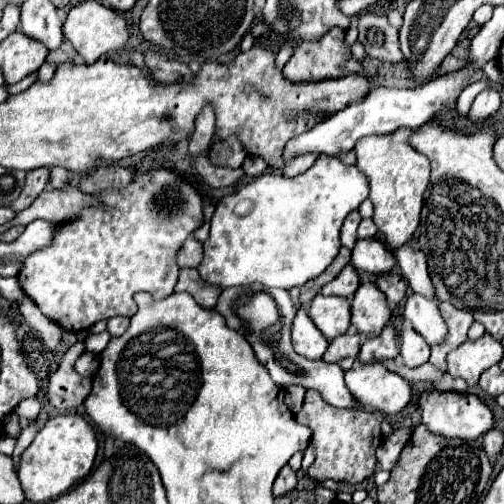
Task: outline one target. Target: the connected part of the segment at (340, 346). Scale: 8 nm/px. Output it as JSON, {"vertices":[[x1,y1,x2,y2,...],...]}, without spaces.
{"vertices":[[341,334,335,340,329,342,327,352,323,354,325,362,335,362,339,364,343,370,349,370,353,366,353,362,357,360,359,354,359,346,361,346,361,336,359,334]]}

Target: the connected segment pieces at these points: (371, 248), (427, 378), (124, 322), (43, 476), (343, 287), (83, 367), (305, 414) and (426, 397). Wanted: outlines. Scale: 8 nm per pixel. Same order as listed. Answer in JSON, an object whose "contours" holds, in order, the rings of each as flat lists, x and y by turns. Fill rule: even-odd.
{"contours":[[[365,238,365,240,357,240,353,248,351,264,357,270,369,274,385,274,397,264,397,260,383,242,379,242,377,238]],[[375,360,375,362,381,362,385,368,397,372,405,380,417,380,417,382,419,380,423,380,423,382,435,382,437,380,437,374,433,374,433,368,429,364,419,366,419,368,407,368,405,364,397,364,395,360]],[[115,316,107,321,107,331,112,337,119,337,129,328,129,318,125,316]],[[61,414,51,418,35,436,31,446,21,456,19,480,25,498,31,502,49,502,65,494,73,484,87,478,97,454,97,438,87,420,81,416]],[[347,264,333,282,329,282,329,284,323,286,321,294,325,294,325,296,343,296,343,298,351,300,357,288,359,288,357,270,351,264]],[[85,351,75,362,74,369,81,376,93,376,99,370,99,362,99,354]],[[307,390,303,408,297,412,297,422,307,424,313,430,311,444,315,448,315,462,309,468,309,476,317,482,335,480,347,484,359,484,375,472,375,450,379,448,383,434,381,424,369,410,337,410,329,406,317,390]],[[431,390,425,392,419,400,423,424,429,426,435,434,441,434,445,438,461,438,461,440,477,440,483,434,487,434,491,428,495,428,495,418,489,406,473,396,473,394,457,394,457,392,439,392]]]}

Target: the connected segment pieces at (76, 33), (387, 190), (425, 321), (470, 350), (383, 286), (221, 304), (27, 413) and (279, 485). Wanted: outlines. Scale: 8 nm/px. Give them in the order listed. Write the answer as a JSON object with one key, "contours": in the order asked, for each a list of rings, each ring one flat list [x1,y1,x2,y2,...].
{"contours":[[[79,2,69,10,67,20,63,22,63,36,65,36,65,40,69,40,73,44,77,54,87,64,93,64,103,54,123,48,129,38,129,32,127,32,127,22,119,12,107,8,99,2]],[[397,130,385,136,367,136,355,144,357,166,367,174,371,186,371,202,375,206,373,222,385,236,391,250,401,248,411,240,419,226,423,192,429,184,429,160,409,146,411,130]],[[411,294,403,312,405,320,419,332,427,344,441,344,447,336,447,324,439,314,437,302,429,302,429,298,421,298,419,294]],[[485,334,483,338,479,338,475,342,467,340,459,348,455,348,447,356,447,364,449,364,447,372,453,378,463,378,469,386,475,386,479,382,479,376,487,368,499,364,501,358,503,358,501,342,495,340,493,336]],[[387,274,387,276,381,276,381,278,377,280,377,286,379,286,379,290,387,296,391,308,395,308,395,306,405,298,405,294,407,294,405,284,407,284,407,282,405,282,401,276,397,276,397,274]],[[225,288,217,302,217,312,225,316,227,326,233,330,241,330,241,318,237,314,237,304,241,304,243,298,249,298,255,292,255,288]],[[37,396,27,398,19,403,14,412,20,418,36,419,41,409,41,403]],[[283,466,277,480,275,480,275,486,273,486,273,496,279,498,279,496,285,496,289,492,293,492,297,486,297,478,295,478,295,472,289,468,289,466]]]}

